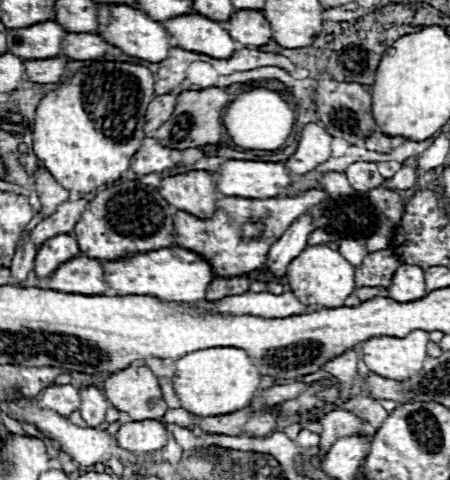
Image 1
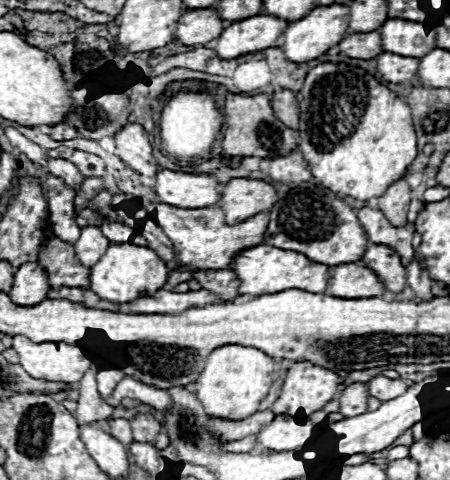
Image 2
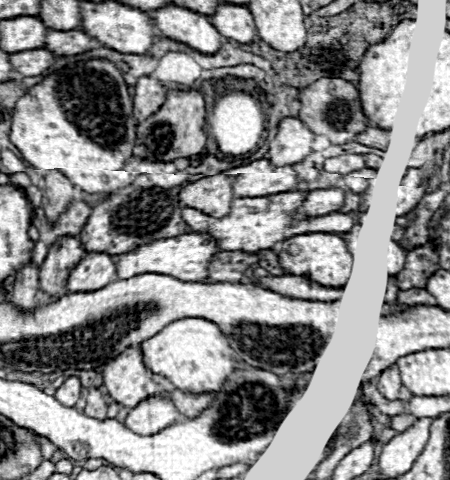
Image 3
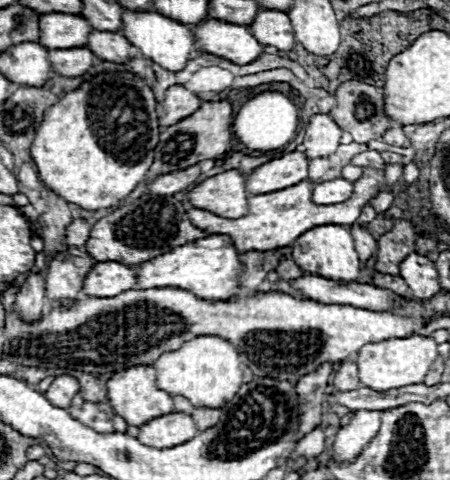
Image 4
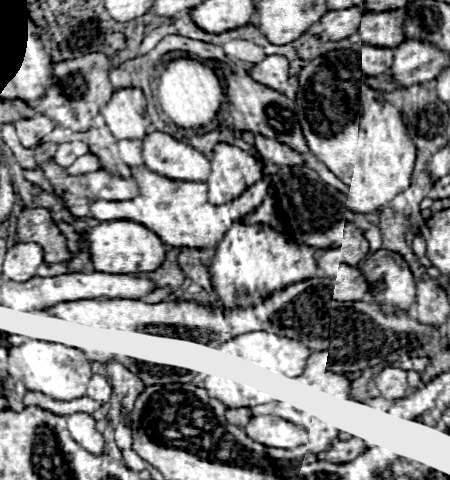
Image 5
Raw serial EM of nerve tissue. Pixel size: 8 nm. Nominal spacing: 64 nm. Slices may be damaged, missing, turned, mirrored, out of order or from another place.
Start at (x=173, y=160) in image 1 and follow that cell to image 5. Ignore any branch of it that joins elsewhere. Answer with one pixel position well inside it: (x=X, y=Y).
(x=270, y=150)

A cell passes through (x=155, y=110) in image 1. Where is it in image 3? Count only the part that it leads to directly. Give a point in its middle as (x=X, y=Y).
(x=149, y=95)

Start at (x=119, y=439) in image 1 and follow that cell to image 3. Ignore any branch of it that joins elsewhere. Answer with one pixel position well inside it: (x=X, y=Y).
(x=154, y=416)

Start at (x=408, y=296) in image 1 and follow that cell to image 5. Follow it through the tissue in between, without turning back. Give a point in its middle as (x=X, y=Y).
(x=21, y=262)

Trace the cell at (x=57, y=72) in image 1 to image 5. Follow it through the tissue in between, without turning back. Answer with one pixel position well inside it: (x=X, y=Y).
(x=369, y=60)

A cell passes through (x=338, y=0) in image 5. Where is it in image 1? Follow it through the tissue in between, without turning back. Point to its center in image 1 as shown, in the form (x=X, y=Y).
(x=74, y=11)

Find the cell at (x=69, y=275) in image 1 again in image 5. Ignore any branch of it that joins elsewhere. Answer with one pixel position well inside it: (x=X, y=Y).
(x=344, y=283)

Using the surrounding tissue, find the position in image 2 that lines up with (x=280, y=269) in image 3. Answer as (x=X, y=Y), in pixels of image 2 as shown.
(x=164, y=284)

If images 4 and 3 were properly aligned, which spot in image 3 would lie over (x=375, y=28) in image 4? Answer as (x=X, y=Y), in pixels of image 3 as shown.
(x=351, y=20)

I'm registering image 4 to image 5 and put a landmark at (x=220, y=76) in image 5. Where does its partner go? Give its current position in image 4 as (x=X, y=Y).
(x=238, y=105)

